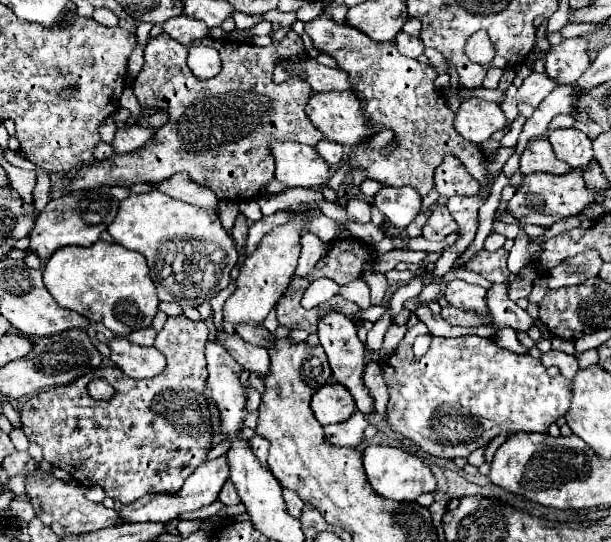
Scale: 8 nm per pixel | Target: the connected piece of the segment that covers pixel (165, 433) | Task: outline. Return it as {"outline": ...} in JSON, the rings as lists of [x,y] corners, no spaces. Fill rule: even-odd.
{"outline":[[[171,316],[163,330],[157,332],[154,347],[165,358],[165,370],[151,380],[129,380],[117,368],[97,368],[71,384],[57,386],[37,396],[29,398],[21,408],[21,420],[25,426],[25,436],[43,448],[43,458],[61,470],[65,470],[77,484],[85,488],[99,486],[105,494],[125,504],[141,498],[143,494],[177,494],[185,478],[207,460],[207,452],[213,444],[213,426],[209,414],[209,402],[205,396],[207,370],[205,370],[205,342],[209,340],[209,330],[203,320],[191,322],[187,316]],[[95,378],[105,378],[115,386],[115,396],[111,400],[93,400],[87,392],[87,384]]]}

